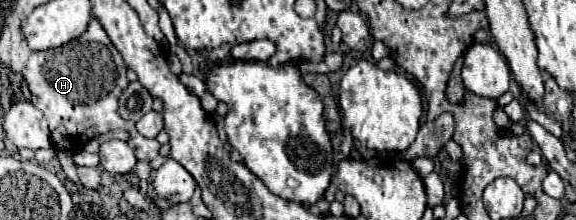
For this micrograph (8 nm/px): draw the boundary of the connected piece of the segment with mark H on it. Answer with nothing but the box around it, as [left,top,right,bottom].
[22,19,160,161]

